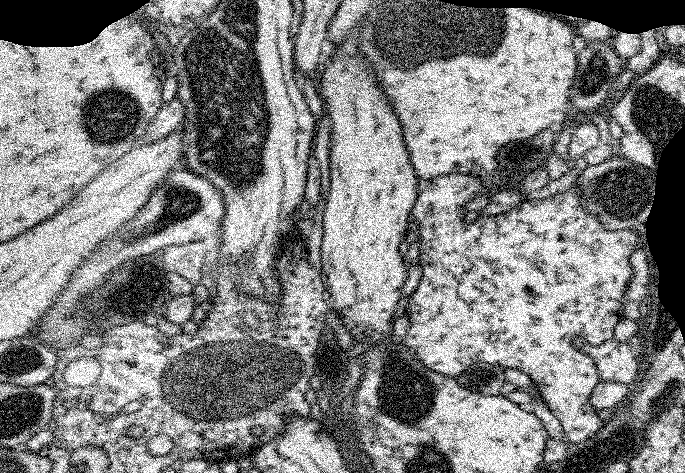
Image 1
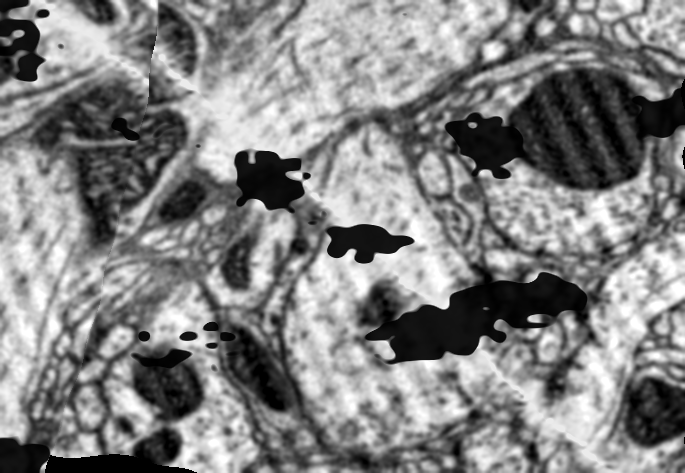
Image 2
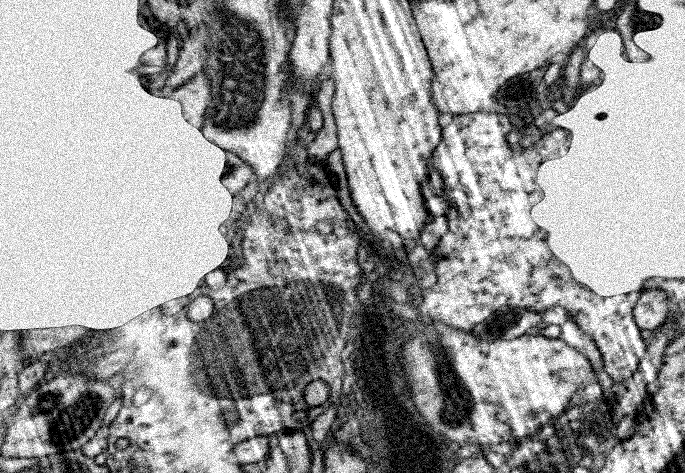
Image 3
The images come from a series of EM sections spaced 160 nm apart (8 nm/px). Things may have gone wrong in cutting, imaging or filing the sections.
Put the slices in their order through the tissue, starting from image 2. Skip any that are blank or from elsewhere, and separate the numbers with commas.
2, 1, 3

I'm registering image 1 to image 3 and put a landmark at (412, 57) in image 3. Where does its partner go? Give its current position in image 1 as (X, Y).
(400, 109)

